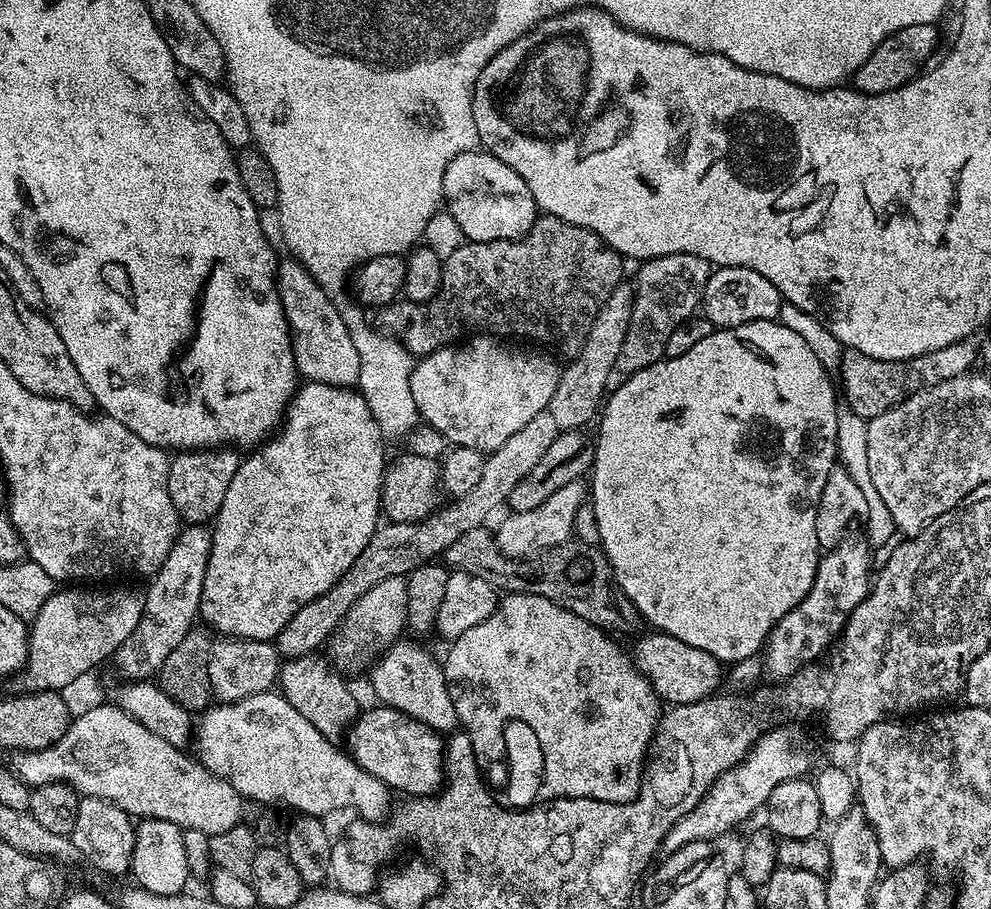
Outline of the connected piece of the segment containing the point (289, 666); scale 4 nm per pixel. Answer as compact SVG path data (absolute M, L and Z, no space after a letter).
M320 654L285 659L278 673L278 688L290 706L294 706L294 710L314 726L314 730L321 732L327 740L336 742L352 727L352 721L359 718L362 705L348 689L344 676L332 670L333 665L328 660L324 661Z

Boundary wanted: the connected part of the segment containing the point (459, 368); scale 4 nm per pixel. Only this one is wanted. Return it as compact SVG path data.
M487 334L477 335L471 344L457 343L455 346L437 348L428 356L415 361L410 378L410 390L420 411L421 421L445 437L449 445L470 447L482 453L490 453L510 434L518 434L530 418L534 418L547 406L560 381L561 365L556 365L548 356L536 352L523 352L511 348L511 343Z

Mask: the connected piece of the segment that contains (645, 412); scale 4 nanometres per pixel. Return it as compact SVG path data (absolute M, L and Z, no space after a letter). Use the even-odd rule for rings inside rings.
M775 319L746 322L737 328L716 328L706 338L702 338L702 342L695 344L691 352L681 356L669 356L658 361L654 366L646 366L646 370L638 370L632 376L620 382L620 385L616 388L616 393L614 393L614 388L611 393L611 396L613 395L612 401L610 401L610 396L607 403L603 405L602 415L599 417L599 420L601 419L600 433L594 436L595 456L590 469L590 477L592 476L592 484L590 480L590 503L594 510L594 518L598 518L599 547L612 568L615 584L624 593L625 598L636 607L641 617L647 623L648 620L652 623L651 627L655 631L665 632L674 638L684 640L686 646L696 646L698 650L706 650L706 654L710 654L716 660L731 666L739 662L739 660L756 656L765 647L766 634L772 631L772 627L786 613L794 610L802 602L802 598L806 598L810 586L814 586L814 578L816 577L817 561L814 556L812 560L812 548L814 549L814 537L816 535L816 503L822 498L822 490L826 486L826 478L829 472L837 467L838 464L836 454L836 435L838 434L838 407L836 408L836 400L838 404L838 392L834 387L833 377L831 380L828 376L831 376L829 369L824 368L822 362L818 362L814 350L810 350L810 346L806 346L806 342L802 342L802 338L798 338L798 334L794 334L794 330L790 330L786 325L780 323L779 319Z

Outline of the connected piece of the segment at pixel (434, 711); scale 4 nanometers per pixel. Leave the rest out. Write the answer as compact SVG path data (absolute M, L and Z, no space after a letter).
M400 640L392 644L371 667L371 670L373 670L370 674L370 680L375 694L381 699L379 701L385 707L396 708L399 712L421 721L438 733L451 734L457 731L460 719L450 699L449 688L445 681L445 674L441 663L438 660L435 661L428 651L404 641Z

